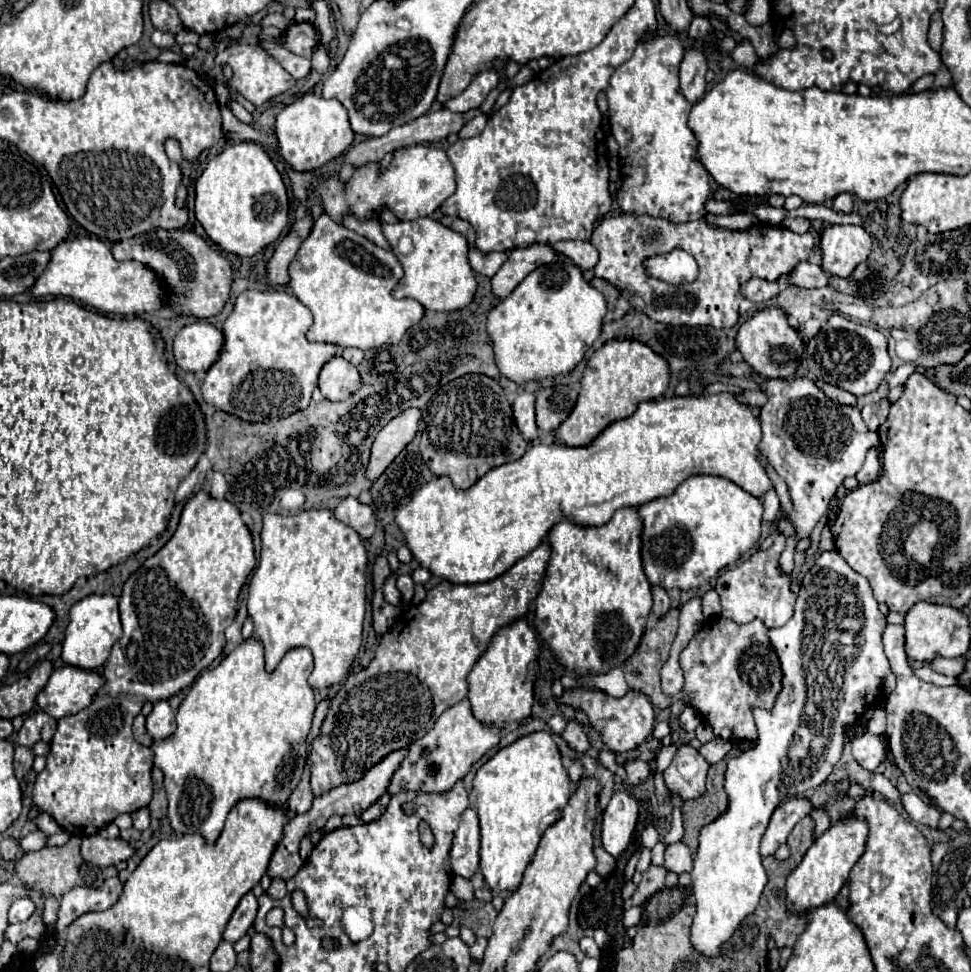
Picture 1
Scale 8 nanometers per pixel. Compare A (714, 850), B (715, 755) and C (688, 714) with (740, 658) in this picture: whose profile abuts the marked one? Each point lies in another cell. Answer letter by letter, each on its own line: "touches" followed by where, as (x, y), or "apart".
A: touches (777, 691)
B: touches (723, 738)
C: touches (694, 709)

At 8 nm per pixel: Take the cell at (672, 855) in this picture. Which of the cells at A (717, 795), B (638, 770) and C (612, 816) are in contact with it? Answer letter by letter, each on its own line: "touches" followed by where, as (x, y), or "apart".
A: touches (687, 846)
B: apart
C: apart

